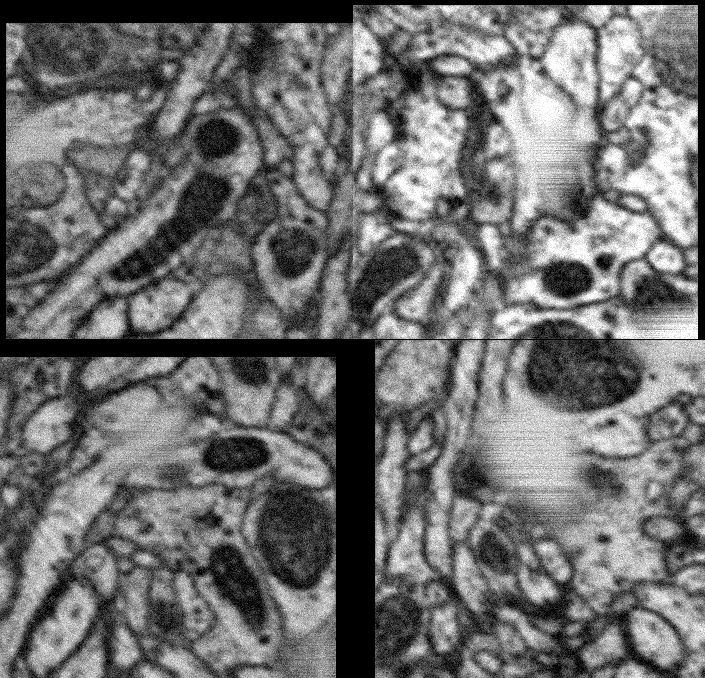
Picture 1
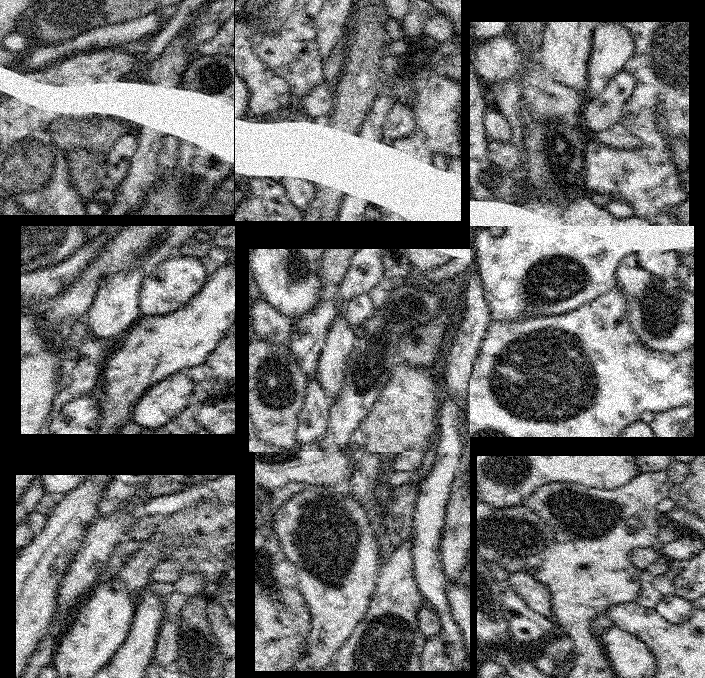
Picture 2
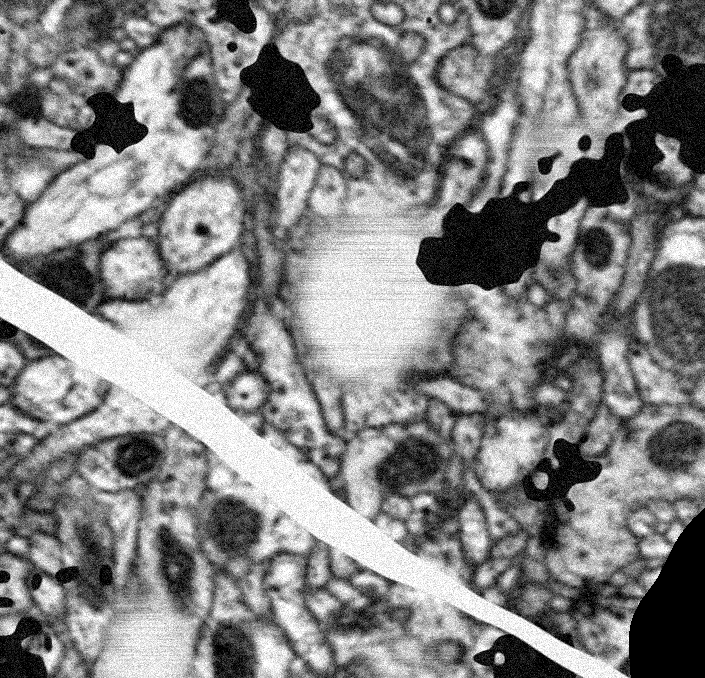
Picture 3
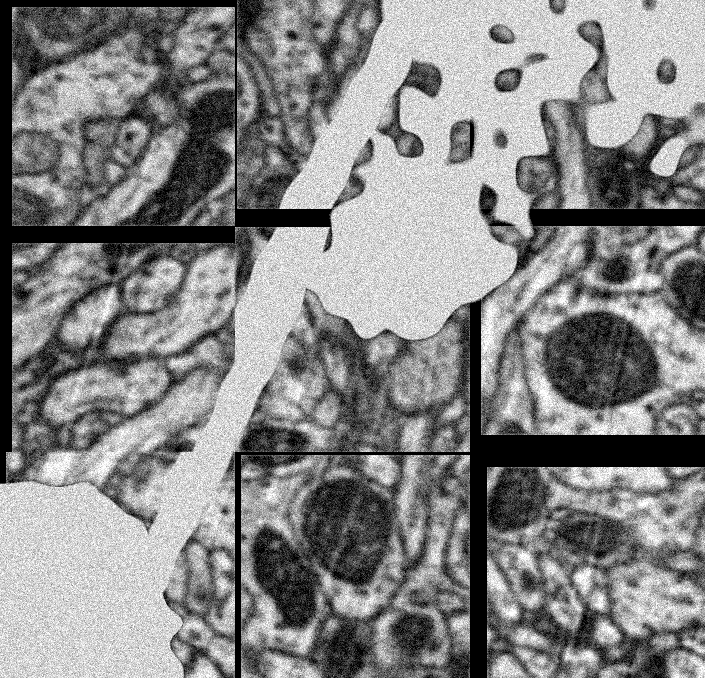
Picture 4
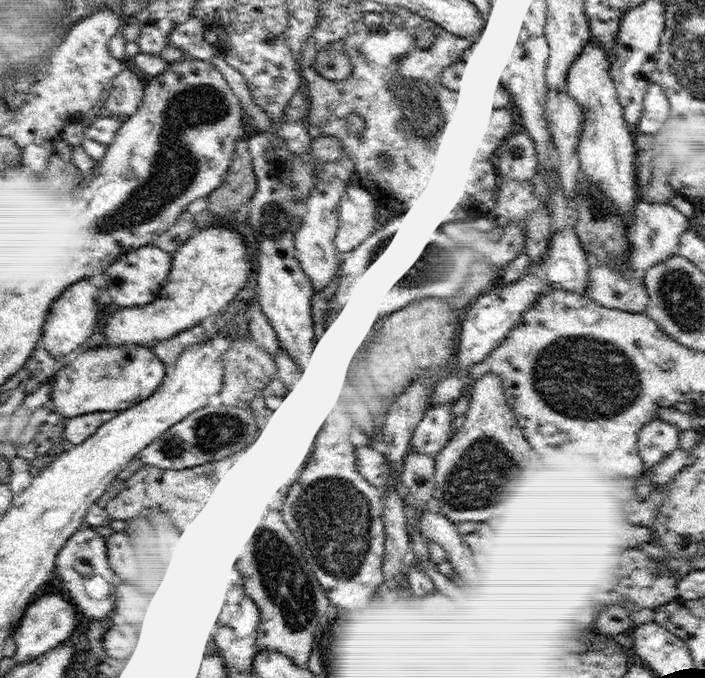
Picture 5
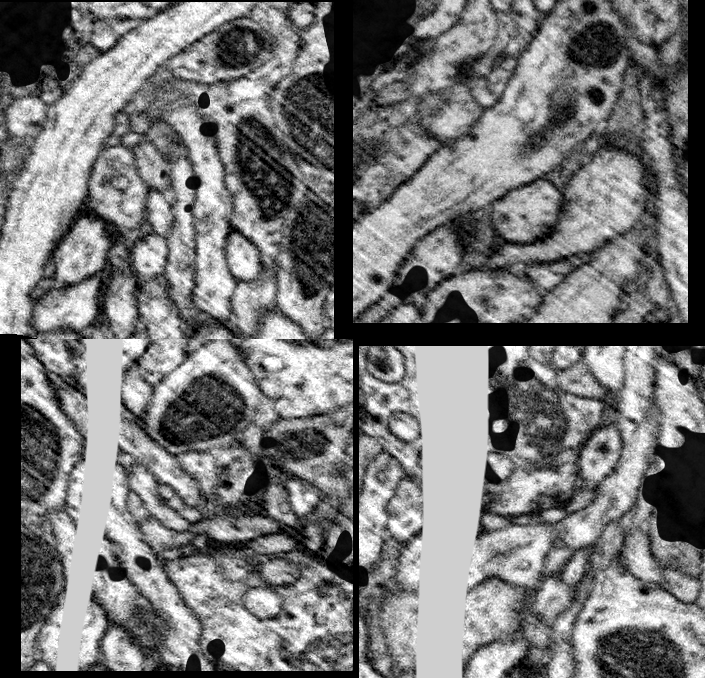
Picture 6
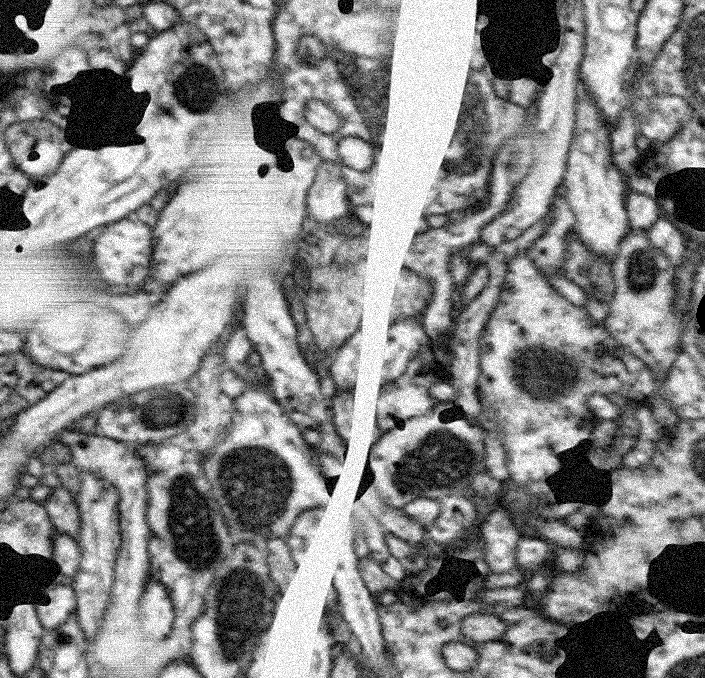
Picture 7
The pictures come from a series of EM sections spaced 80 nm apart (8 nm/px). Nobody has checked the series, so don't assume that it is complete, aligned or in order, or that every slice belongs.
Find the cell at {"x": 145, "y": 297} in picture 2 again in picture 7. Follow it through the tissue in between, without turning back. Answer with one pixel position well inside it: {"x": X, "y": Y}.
{"x": 124, "y": 255}

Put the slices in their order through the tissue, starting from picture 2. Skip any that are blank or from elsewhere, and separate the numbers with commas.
2, 1, 4, 5, 6, 7, 3

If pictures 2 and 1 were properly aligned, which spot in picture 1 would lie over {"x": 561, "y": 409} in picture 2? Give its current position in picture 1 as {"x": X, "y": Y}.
{"x": 600, "y": 396}

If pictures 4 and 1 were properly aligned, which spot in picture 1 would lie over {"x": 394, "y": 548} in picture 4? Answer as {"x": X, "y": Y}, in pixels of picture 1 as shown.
{"x": 379, "y": 534}

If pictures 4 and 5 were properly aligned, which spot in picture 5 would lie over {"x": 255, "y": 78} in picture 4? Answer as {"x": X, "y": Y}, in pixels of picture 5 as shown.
{"x": 233, "y": 94}

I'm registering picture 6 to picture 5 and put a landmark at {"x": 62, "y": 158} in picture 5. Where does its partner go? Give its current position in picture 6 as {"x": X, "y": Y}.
{"x": 463, "y": 96}

